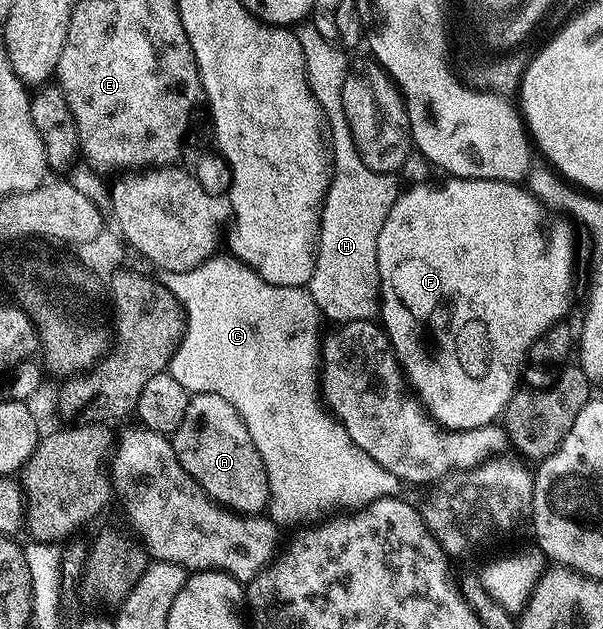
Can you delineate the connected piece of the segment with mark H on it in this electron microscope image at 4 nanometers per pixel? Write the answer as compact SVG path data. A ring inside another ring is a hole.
M312 23L298 24L295 32L299 39L299 47L303 47L305 78L311 87L311 95L315 95L315 99L321 105L333 151L333 175L329 178L329 190L325 192L325 204L319 209L319 236L315 242L315 260L311 265L313 274L309 277L307 288L311 299L315 299L317 310L321 312L326 322L373 321L381 307L377 240L379 231L383 231L383 223L387 223L387 215L391 215L391 207L398 199L399 177L396 172L380 173L365 167L352 141L351 127L343 109L343 83L351 64L350 58L345 58L348 57L346 50L323 39L323 35L319 35L319 31Z

